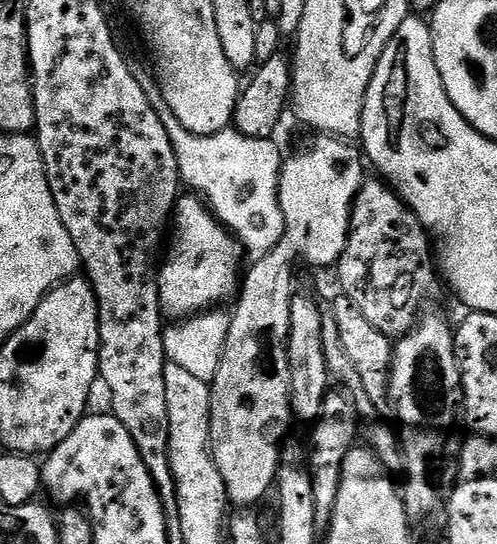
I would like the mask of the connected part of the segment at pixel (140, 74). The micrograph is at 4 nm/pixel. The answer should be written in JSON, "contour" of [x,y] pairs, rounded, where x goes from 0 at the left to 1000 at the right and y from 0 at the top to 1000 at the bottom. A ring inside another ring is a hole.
{"contour":[[[264,105],[254,121],[268,145],[282,154],[302,197],[330,228],[332,244],[340,248],[356,287],[362,331],[414,369],[419,382],[481,443],[503,478],[529,474],[571,432],[571,392],[561,373],[559,342],[573,292],[557,259],[547,254],[509,256],[507,250],[485,248],[471,233],[447,237],[425,250],[396,250],[380,243],[342,202],[320,149],[304,132],[298,114],[290,112]]]}

